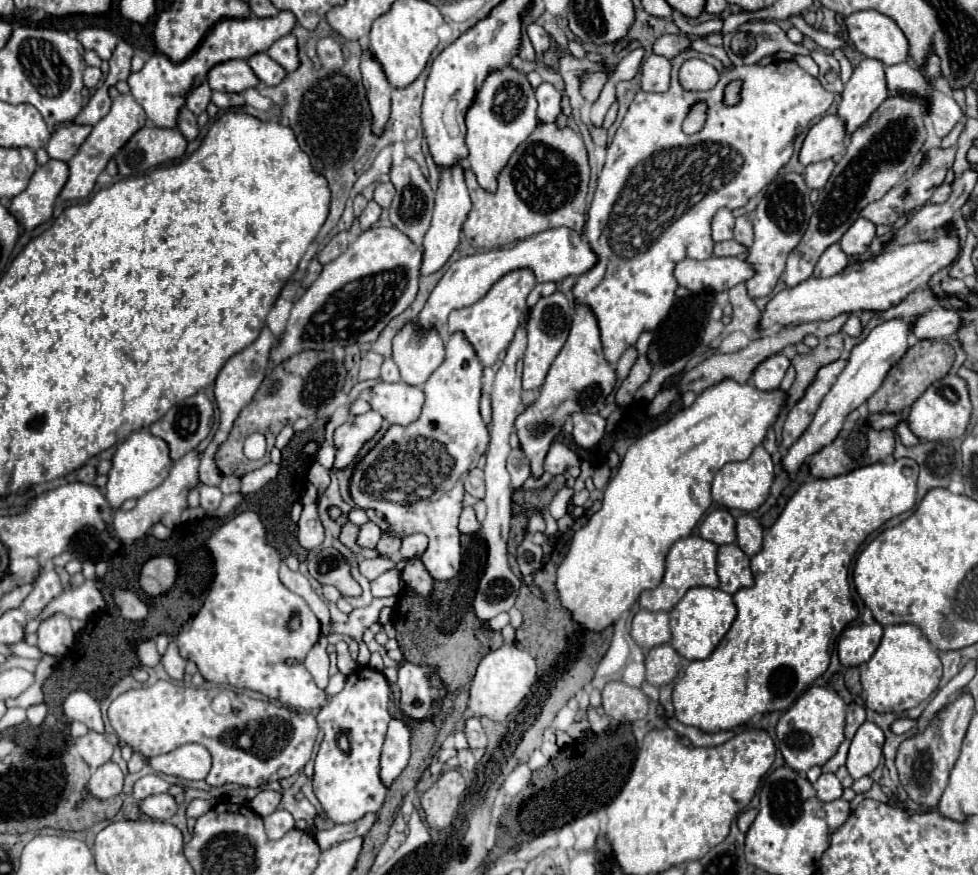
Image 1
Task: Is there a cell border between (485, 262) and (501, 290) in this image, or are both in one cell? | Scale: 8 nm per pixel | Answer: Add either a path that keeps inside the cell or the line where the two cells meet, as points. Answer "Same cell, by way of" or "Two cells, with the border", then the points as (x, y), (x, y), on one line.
Two cells, with the border (466, 308), (485, 296), (491, 289), (491, 286), (501, 276), (505, 276), (506, 273), (513, 270), (531, 268), (531, 270), (534, 270), (538, 283)

